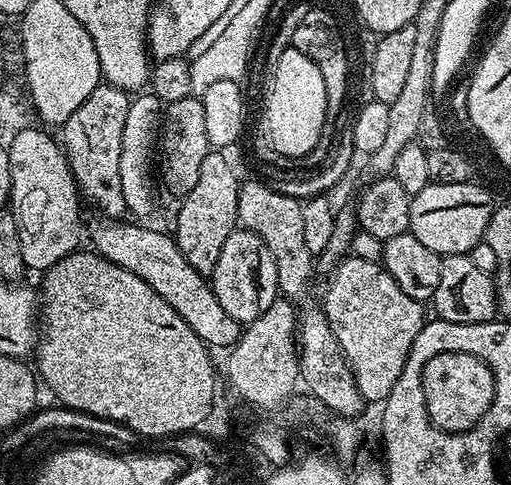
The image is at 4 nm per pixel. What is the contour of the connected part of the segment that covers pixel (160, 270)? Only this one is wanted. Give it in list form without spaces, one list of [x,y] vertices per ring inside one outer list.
[[[96,217],[87,222],[87,238],[93,241],[91,246],[96,253],[127,268],[127,272],[135,272],[139,280],[151,284],[151,288],[155,288],[155,292],[159,292],[159,296],[163,296],[163,300],[167,300],[167,304],[171,304],[171,308],[175,308],[175,312],[187,320],[191,332],[195,332],[195,336],[199,336],[199,340],[203,340],[206,346],[232,347],[241,336],[242,323],[223,312],[223,304],[219,304],[210,279],[187,264],[172,233],[148,230],[145,224],[134,224],[132,221],[129,223],[126,220]]]

